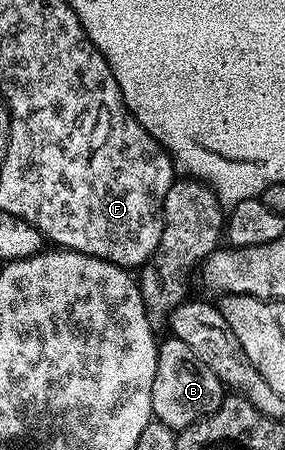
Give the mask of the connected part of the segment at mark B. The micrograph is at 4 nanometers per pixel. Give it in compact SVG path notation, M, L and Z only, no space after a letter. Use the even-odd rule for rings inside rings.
M168 337L168 340L161 342L156 349L156 368L154 369L154 389L152 390L152 413L153 416L159 422L165 423L166 426L171 427L173 431L179 433L184 430L185 427L189 427L190 425L194 425L195 423L200 422L201 419L208 418L209 415L213 415L217 409L220 408L220 402L224 399L226 394L226 388L223 383L221 383L219 377L215 375L212 371L211 367L209 367L206 361L202 361L198 357L198 353L194 353L194 349L190 349L190 345L186 345L186 341L182 341L181 339L175 337Z

